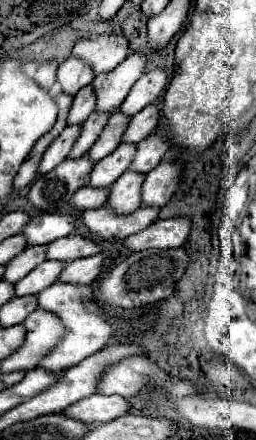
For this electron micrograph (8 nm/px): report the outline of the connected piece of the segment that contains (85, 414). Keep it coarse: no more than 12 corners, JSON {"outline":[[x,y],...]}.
{"outline":[[90,395],[64,415],[84,423],[114,421],[130,411],[120,395]]}

